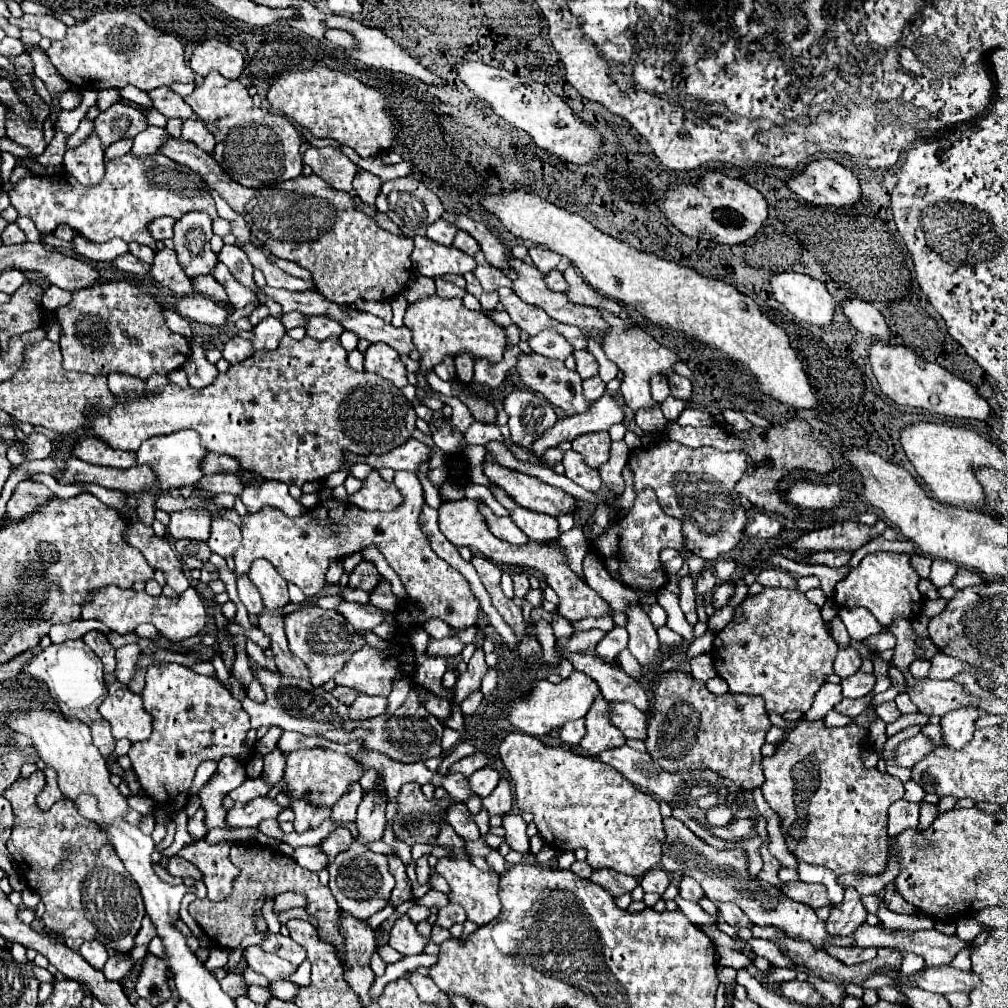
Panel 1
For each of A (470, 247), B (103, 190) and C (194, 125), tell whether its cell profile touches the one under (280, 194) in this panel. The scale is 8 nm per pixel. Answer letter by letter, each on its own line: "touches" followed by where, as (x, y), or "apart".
A: apart
B: touches (187, 167)
C: touches (197, 145)

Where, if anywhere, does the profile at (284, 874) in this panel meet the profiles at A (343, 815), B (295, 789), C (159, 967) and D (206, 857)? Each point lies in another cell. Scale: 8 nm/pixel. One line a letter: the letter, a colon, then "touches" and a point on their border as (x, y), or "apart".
A: apart
B: apart
C: apart
D: touches (233, 880)

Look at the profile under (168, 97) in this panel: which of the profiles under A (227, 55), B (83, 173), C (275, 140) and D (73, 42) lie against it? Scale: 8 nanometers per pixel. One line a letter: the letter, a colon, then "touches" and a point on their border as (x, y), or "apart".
A: apart
B: apart
C: touches (189, 105)
D: touches (157, 86)

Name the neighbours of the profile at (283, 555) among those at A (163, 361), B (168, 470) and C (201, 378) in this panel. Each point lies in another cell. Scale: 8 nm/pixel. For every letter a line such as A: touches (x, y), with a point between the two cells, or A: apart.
A: apart
B: apart
C: apart

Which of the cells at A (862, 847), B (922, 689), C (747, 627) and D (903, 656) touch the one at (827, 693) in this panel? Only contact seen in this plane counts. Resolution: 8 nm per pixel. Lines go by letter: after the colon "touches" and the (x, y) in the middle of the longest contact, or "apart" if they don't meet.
A: touches (812, 720)
B: apart
C: touches (814, 695)
D: apart

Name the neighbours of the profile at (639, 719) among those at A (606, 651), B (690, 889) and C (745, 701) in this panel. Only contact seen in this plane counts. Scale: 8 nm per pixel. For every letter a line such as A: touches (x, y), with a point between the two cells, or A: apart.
A: apart
B: apart
C: touches (646, 727)

